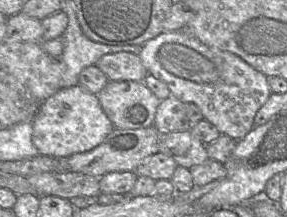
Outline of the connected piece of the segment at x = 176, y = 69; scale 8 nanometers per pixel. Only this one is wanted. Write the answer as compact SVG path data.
M186 29L162 32L142 45L138 54L148 75L167 84L171 96L183 103L195 104L205 120L212 123L221 134L239 141L255 126L254 117L271 94L268 77L247 64L239 56L203 44Z

